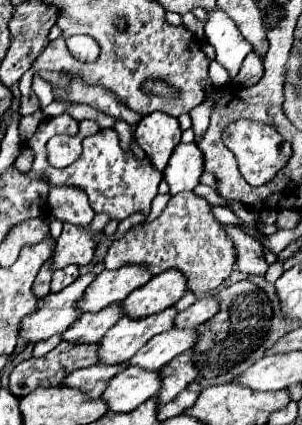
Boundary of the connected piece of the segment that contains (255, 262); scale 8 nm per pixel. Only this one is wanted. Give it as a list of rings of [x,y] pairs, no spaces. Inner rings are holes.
[[[223,224],[223,228],[232,242],[235,242],[235,250],[237,250],[235,268],[239,272],[245,272],[251,276],[265,276],[269,264],[263,258],[261,244],[255,242],[253,238],[249,238],[247,234],[243,234],[243,230],[240,228],[225,224]]]

